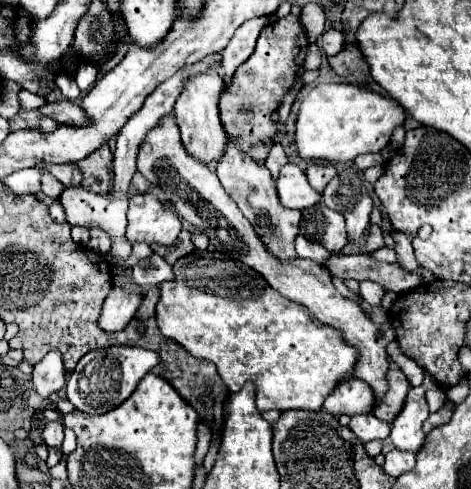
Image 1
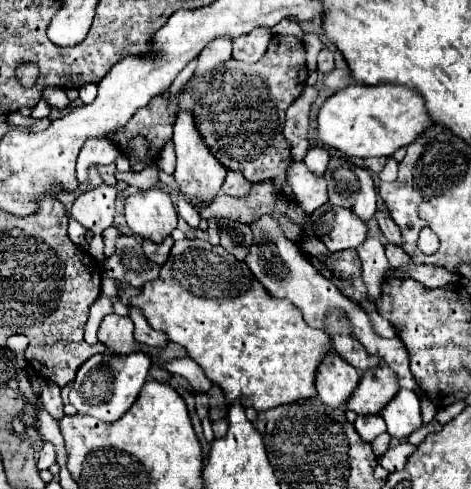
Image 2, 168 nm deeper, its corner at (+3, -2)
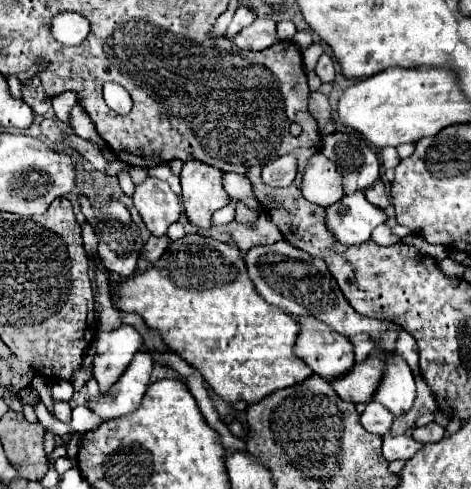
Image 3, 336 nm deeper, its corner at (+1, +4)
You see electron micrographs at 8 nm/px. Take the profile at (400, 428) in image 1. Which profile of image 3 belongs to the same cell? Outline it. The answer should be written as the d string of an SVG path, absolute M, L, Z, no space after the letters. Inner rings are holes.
M401 356L387 360L387 374L383 376L373 400L383 404L393 416L401 416L411 410L415 400L415 380L411 368Z

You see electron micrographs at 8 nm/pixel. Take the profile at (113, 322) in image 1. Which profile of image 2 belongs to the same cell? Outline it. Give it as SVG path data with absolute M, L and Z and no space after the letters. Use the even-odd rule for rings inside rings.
M117 314L105 316L99 328L99 342L107 346L107 354L125 356L131 352L143 352L143 344L133 338L133 322Z

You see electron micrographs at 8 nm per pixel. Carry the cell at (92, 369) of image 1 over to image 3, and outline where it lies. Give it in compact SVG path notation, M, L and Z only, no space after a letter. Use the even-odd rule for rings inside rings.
M139 350L133 356L131 364L125 368L123 376L111 386L111 390L99 392L99 396L93 400L87 398L87 406L103 420L135 412L149 386L151 368L153 368L151 354L147 350Z

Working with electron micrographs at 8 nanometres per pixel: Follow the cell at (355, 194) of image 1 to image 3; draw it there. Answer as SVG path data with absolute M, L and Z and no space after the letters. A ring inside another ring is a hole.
M335 132L325 136L321 152L335 162L337 170L343 174L345 194L363 192L379 178L377 154L355 132Z

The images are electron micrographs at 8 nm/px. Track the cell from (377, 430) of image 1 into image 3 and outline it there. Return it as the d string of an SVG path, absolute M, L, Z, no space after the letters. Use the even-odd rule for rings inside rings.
M369 402L365 412L361 414L361 424L371 434L385 436L389 432L389 428L391 428L391 422L393 422L393 414L385 406L381 406L377 402Z

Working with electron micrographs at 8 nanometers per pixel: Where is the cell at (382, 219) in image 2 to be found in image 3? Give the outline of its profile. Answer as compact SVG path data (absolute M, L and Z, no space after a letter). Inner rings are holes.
M377 180L371 188L367 188L367 190L365 190L365 196L367 196L367 200L369 200L373 206L377 206L377 208L381 208L381 210L385 210L385 208L389 206L389 198L387 198L387 194L385 194L385 186L383 186L381 180Z

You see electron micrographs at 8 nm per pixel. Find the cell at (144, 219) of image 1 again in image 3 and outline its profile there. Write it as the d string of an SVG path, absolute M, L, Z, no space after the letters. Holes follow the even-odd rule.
M153 176L135 188L133 204L153 236L163 236L181 214L179 198L171 192L169 184Z

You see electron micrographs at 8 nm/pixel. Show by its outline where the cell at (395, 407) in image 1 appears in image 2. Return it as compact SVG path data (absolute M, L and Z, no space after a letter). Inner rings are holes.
M377 366L363 372L359 388L349 396L345 406L359 416L379 414L379 410L397 394L397 390L399 384L397 376L393 376L393 370L389 366Z

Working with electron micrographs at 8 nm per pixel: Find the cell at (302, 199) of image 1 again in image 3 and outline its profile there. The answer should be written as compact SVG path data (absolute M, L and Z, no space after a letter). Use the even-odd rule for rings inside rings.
M321 152L309 158L303 172L301 192L309 202L319 204L323 208L335 204L339 198L345 196L337 166L331 160L327 160Z

